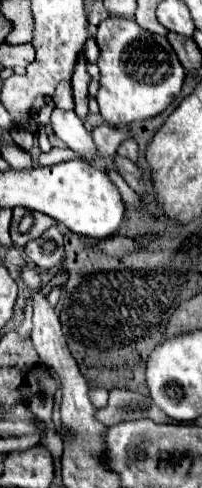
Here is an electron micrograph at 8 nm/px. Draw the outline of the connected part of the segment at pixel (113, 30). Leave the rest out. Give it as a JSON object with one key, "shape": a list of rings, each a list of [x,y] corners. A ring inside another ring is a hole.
{"shape":[[[109,16],[107,20],[103,20],[99,24],[95,40],[97,40],[97,46],[101,50],[101,56],[99,56],[99,62],[97,62],[97,66],[101,70],[97,102],[99,102],[101,116],[109,124],[119,126],[119,124],[131,124],[135,120],[153,118],[153,116],[161,114],[175,100],[175,96],[181,92],[181,86],[183,86],[183,80],[185,80],[185,70],[183,70],[181,62],[177,60],[175,50],[171,48],[171,44],[167,42],[165,36],[157,36],[157,34],[151,34],[151,32],[143,30],[135,20]]]}

